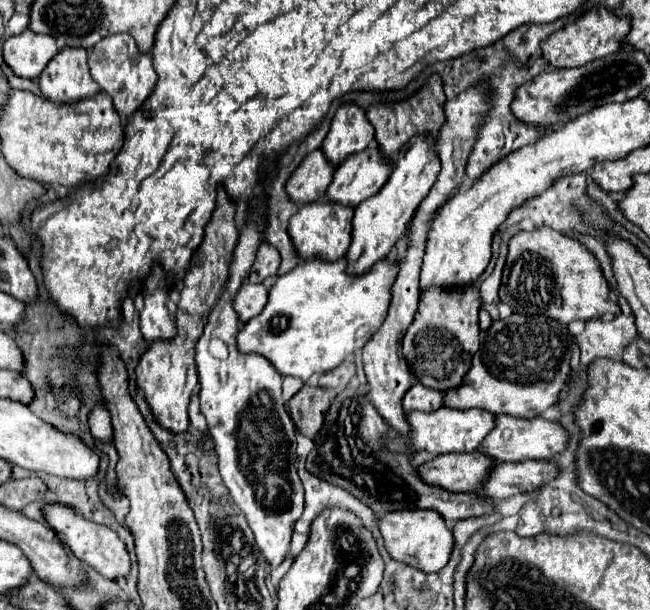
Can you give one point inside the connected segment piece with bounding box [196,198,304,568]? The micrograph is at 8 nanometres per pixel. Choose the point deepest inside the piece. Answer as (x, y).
(241, 396)

